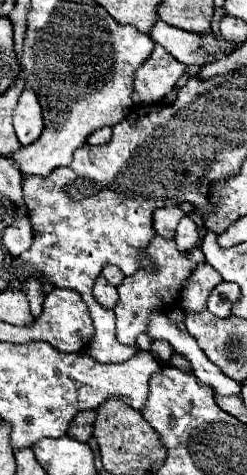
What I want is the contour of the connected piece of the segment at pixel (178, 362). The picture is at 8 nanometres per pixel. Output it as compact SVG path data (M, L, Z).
M174 352L174 354L172 354L172 358L170 358L170 364L168 364L168 366L170 366L170 368L184 370L184 372L188 372L188 374L194 374L194 370L192 370L190 362L188 362L182 354L178 354L178 352Z

